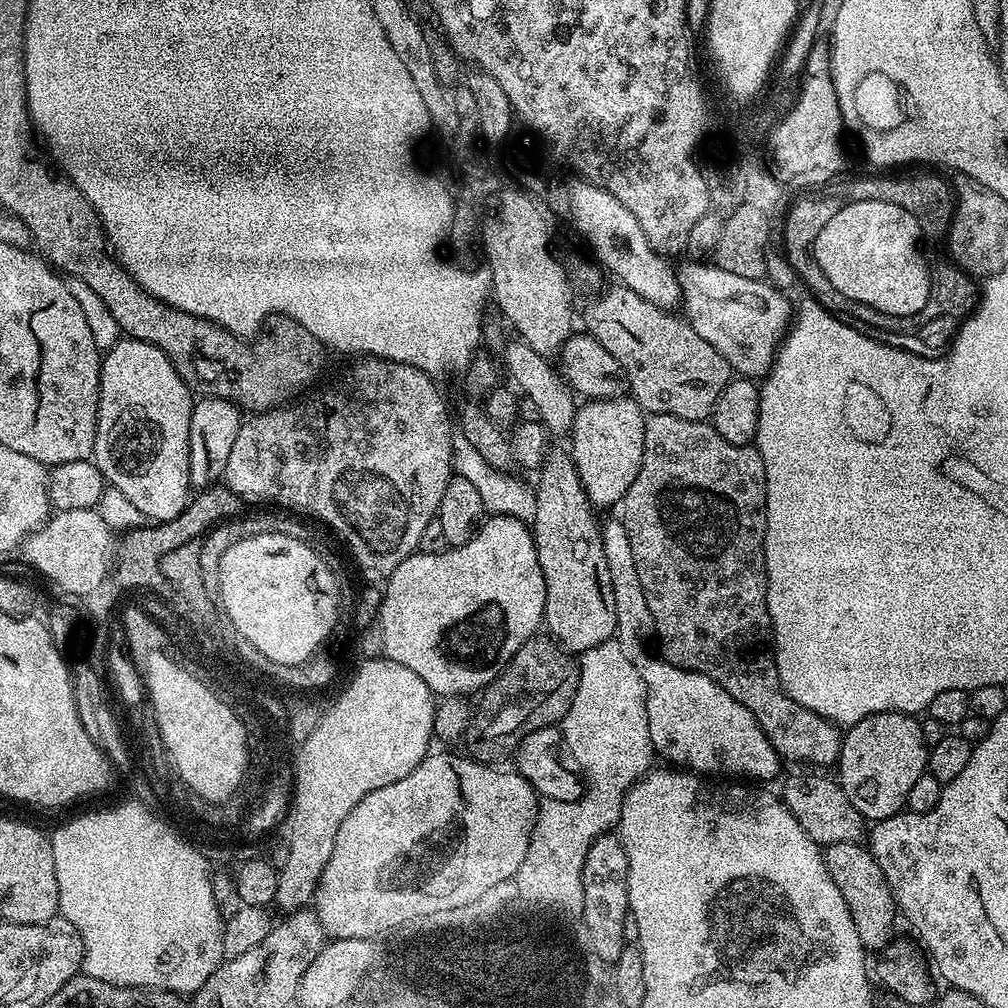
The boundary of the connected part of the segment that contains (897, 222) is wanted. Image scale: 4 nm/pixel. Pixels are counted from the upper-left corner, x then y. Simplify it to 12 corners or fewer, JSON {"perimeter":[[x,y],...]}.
{"perimeter":[[852,200],[811,257],[834,290],[918,314],[930,264],[920,223],[891,200]]}

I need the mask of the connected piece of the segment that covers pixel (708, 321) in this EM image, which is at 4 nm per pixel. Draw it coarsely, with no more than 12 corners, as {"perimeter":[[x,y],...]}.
{"perimeter":[[714,262],[676,268],[682,312],[733,373],[771,368],[793,301]]}

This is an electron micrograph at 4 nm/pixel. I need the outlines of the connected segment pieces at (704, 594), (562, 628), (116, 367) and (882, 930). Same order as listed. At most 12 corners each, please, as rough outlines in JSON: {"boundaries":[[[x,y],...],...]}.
{"boundaries":[[[644,421],[622,519],[659,655],[785,761],[842,732],[770,651],[766,470],[711,423]],[[571,455],[535,473],[543,627],[579,654],[613,639],[602,524]],[[158,346],[100,362],[94,463],[149,521],[188,504],[194,393]],[[860,842],[823,854],[869,953],[897,935],[898,909]]]}

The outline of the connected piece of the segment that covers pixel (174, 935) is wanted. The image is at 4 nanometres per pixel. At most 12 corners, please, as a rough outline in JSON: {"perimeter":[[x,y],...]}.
{"perimeter":[[140,808],[51,833],[92,974],[191,994],[224,921]]}

